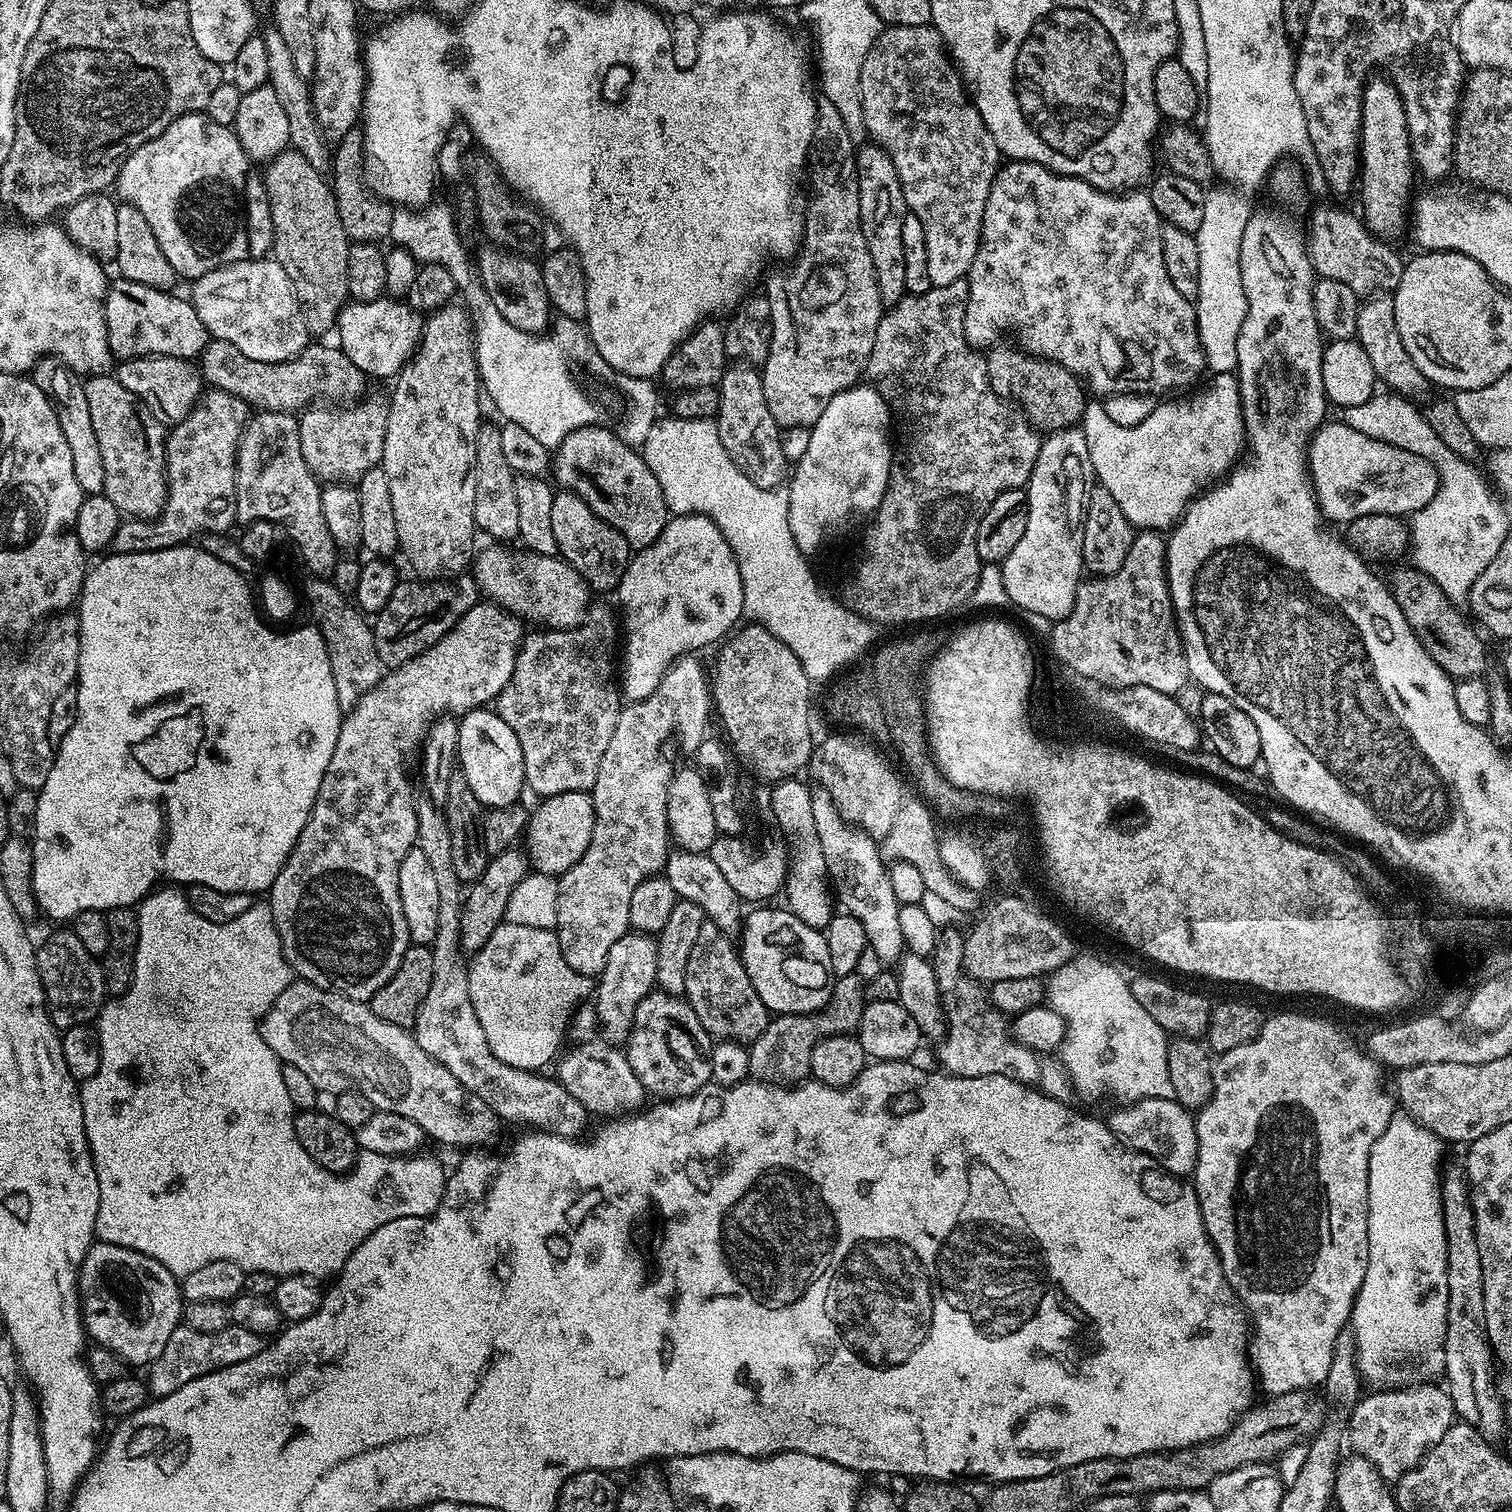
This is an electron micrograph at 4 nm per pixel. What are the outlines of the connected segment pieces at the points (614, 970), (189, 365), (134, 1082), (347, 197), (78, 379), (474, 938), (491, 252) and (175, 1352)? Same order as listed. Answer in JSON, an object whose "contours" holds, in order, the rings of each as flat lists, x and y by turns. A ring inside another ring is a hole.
{"contours":[[[630,930,622,938,618,938,614,946,610,946,610,954,606,954,606,966,601,970,594,988,594,1005,599,1027,609,1041,627,1041,638,1002,642,1002,642,998,646,998,657,987,657,970,658,946,655,935]],[[138,356,123,361,114,375,130,394,142,398,148,407,155,410,165,421,179,422,187,418,193,404,202,395,201,370,191,359,179,356]],[[164,886,159,890,149,892,148,895,140,901,138,907,135,909,135,914,138,918,138,946,136,947,136,961,132,967,132,983,128,985,123,996,109,999,104,1007,100,1009,98,1023,94,1028,96,1035,100,1038,98,1074,94,1074,90,1079,83,1081,83,1083,79,1085,80,1101,82,1102,82,1118,84,1119,84,1129,86,1130,86,1138,88,1139,88,1149,92,1152,92,1161,94,1162,96,1173,98,1174,98,1194,100,1197,98,1198,98,1218,96,1219,95,1239,102,1244,126,1246,130,1250,138,1250,142,1254,146,1254,150,1258,162,1262,162,1266,166,1266,166,1270,170,1270,170,1274,177,1278,183,1278,194,1274,194,1270,199,1270,201,1266,206,1266,206,1262,218,1262,219,1260,238,1262,238,1266,242,1266,245,1273,265,1272,277,1278,283,1278,285,1276,311,1276,313,1278,321,1278,320,1276,329,1275,328,1277,331,1277,333,1274,339,1273,340,1267,348,1261,350,1254,354,1254,354,1250,362,1241,366,1238,370,1238,370,1234,374,1234,374,1230,386,1226,386,1222,394,1222,392,1219,392,1176,424,1176,424,1162,428,1156,424,1154,387,1156,386,1154,374,1154,373,1152,360,1152,356,1157,356,1167,341,1174,338,1172,331,1172,322,1166,318,1166,318,1162,314,1162,314,1158,310,1158,310,1154,306,1154,306,1150,302,1150,302,1142,298,1142,298,1138,294,1134,294,1109,290,1102,290,1094,286,1094,286,1082,282,1082,282,1074,280,1073,282,1062,276,1057,274,1050,270,1046,266,1046,266,1042,260,1033,259,1023,261,1019,274,1006,278,994,282,994,282,990,286,990,286,986,293,983,294,980,293,970,288,964,287,958,284,956,284,947,280,941,280,935,278,934,275,924,272,922,272,909,268,907,267,903,253,903,252,908,246,910,246,914,238,914,238,918,234,918,230,922,222,922,219,924,213,920,208,920,202,914,198,914,194,911,192,909,192,904,188,901,188,897,183,891,177,890,172,886]],[[359,127,349,130,344,136,339,137,337,148,331,155,330,183,332,193,338,206,338,214,342,218,342,226,346,230,349,241,357,244,379,245,380,240,387,241,390,237,390,222,392,221,393,205,387,200,381,200,375,191,364,185,360,171,366,168,366,153,364,150,364,134]],[[44,356,36,362,30,378,56,406,62,434,66,434,66,442,74,458,74,476,78,478,78,486,82,486,87,495,101,495,106,482,106,466,102,466,102,450,98,450,98,437,94,434,94,422,90,419,90,405,86,402,84,380,80,373,58,356]],[[513,846,505,852,495,853,489,859,486,870,467,889,460,906,460,947,465,953,475,954,481,946,498,930,498,926,505,923,505,912,514,888,530,873,528,853,523,847]],[[488,246,478,259,480,281,486,294,494,302,498,312,506,322,527,333,539,335,550,322,552,307,546,294,545,283,539,265,529,257,519,256,504,249]],[[187,1326,178,1327,174,1334,170,1334,166,1350,162,1350,162,1354,158,1354,156,1361,147,1369,148,1391,156,1398,169,1396,174,1394,174,1390,186,1386,186,1382,194,1382,194,1378,202,1374,213,1372,216,1368,225,1368,234,1362,242,1362,246,1358,254,1358,254,1354,258,1354,261,1347,262,1336,248,1329,230,1326,214,1334,202,1334]]]}

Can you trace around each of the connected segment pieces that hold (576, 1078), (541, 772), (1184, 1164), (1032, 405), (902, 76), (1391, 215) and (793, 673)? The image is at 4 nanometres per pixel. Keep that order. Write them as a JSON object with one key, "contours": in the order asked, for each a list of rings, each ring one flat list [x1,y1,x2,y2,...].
{"contours":[[[593,1038,571,1045,573,1048,568,1053,561,1055,558,1060,560,1073,558,1079,589,1113,602,1112,604,1116,615,1114,632,1114,645,1107,646,1093,642,1082,634,1074,627,1055,620,1052,615,1043,604,1038]],[[593,603,589,607,588,615,584,618,584,623,577,626,577,628,562,628,559,630,536,630,540,632,529,631,525,635,524,639,520,642,520,653,516,659,516,665,514,666,514,674,510,678,510,682,506,682,506,686,500,691,500,695,496,697,494,701,494,711,504,719,506,726,510,726,510,730,514,730,514,734,518,734,518,742,522,746,522,758,524,759,524,782,527,791,530,793,537,792,537,797,543,798,545,796,557,796,558,794,566,794,567,792,586,792,591,793,594,782,598,778,598,762,602,762,602,754,606,750,606,746,610,746,610,738,614,738,614,726,618,726,618,718,620,717,620,709,622,707,622,693,618,687,618,676,614,671,614,664,612,668,612,659,617,659,618,656,618,620,612,617,612,612,604,604]],[[1146,1098,1133,1100,1123,1106,1116,1106,1106,1116,1108,1129,1120,1137,1135,1152,1145,1152,1156,1161,1159,1167,1171,1172,1173,1176,1187,1177,1196,1167,1198,1154,1198,1138,1196,1137,1196,1121,1189,1109,1183,1108,1176,1100,1162,1098]],[[997,342,986,352,986,370,992,389,1023,408,1028,421,1037,430,1050,433,1077,425,1084,414,1086,403,1081,381,1070,370,1066,370,1063,364,1055,364,1043,356,1024,351,1023,347,1011,348,1004,343]],[[931,23,885,27,862,62,860,97,865,133,890,154,908,211,915,214,918,222,922,222,922,230,926,230,926,267,932,287,964,280,974,254,978,254,982,214,1002,153,973,106,940,31]],[[1373,75,1364,83,1360,107,1358,192,1360,188,1360,204,1364,207,1362,219,1368,231,1385,242,1395,241,1395,236,1403,232,1405,235,1410,220,1410,197,1413,195,1412,172,1414,176,1412,145,1408,142,1402,98,1387,76]],[[748,622,745,628,743,628,743,626,737,627,735,631,719,645,719,648,720,653,716,656,716,669,714,669,713,672,711,669,710,672,710,695,712,697,715,715,717,717,720,715,720,720,724,723,725,730,728,731,729,737,727,736,727,739,734,749,735,755,737,757,742,756,748,760,749,766,752,767,762,779,768,780,767,782,775,782,788,777,795,777,797,773,800,772,798,771,799,768,801,768,801,770,807,769,808,760,812,756,814,747,814,739,812,740,812,716,808,713,808,699,811,698,812,692,808,689,808,687,810,687,810,681,806,670,802,670,802,662,798,662,798,658,794,658,794,650,790,650,790,646,783,644,777,636,770,634,768,628,765,628,763,624,757,622]]]}

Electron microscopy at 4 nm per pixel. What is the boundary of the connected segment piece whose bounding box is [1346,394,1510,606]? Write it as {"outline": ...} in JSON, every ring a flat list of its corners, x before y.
{"outline":[[1400,394,1387,395,1372,395,1361,405,1347,409,1346,422,1362,434,1374,436,1419,456,1427,456,1436,467,1440,485,1434,498,1430,498,1426,506,1413,512,1410,517,1411,563,1436,582,1442,594,1446,594,1453,604,1463,605,1473,582,1480,577,1482,570,1486,570,1510,534,1508,516,1503,508,1505,505,1498,499,1489,481,1471,468,1474,466,1469,461,1447,448,1428,421,1424,420,1423,411,1408,401,1411,399]]}

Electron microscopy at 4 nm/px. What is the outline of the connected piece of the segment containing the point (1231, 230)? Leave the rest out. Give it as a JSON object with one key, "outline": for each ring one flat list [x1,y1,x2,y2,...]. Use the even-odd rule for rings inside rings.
{"outline":[[1216,188,1206,195,1202,226,1194,233,1198,246,1199,270,1196,275,1196,325,1207,369,1214,374,1233,373,1237,364,1237,340,1246,310,1242,288,1240,252,1242,233,1250,215,1248,204,1228,188]]}

